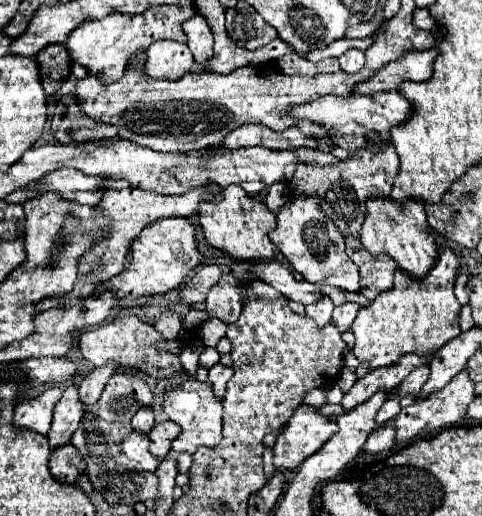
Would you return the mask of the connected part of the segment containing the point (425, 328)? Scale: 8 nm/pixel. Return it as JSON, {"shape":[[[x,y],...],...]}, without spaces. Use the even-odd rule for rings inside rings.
{"shape":[[[438,246],[436,264],[424,278],[408,276],[404,270],[394,272],[394,286],[388,292],[380,292],[370,306],[360,308],[352,330],[356,344],[352,352],[360,362],[368,362],[372,368],[390,366],[406,352],[434,354],[440,346],[460,334],[458,320],[462,304],[454,296],[454,284],[460,274],[460,256],[450,246]]]}

